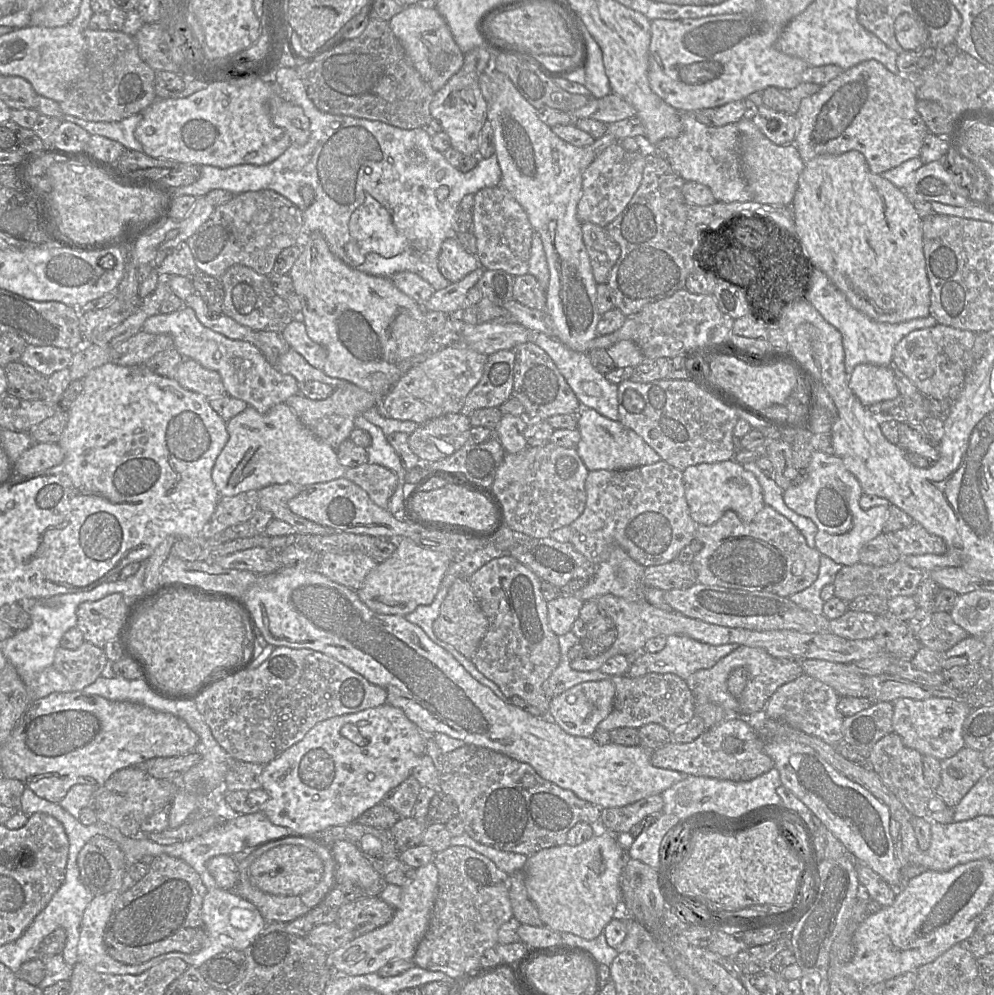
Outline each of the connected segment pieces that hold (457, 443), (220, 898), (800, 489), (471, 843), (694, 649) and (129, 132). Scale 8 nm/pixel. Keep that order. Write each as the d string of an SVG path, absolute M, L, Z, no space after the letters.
M448 413L419 424L409 435L409 447L421 461L435 462L466 444L471 428L469 416Z
M220 887L207 892L202 905L202 919L207 932L204 947L194 954L175 952L180 953L177 958L196 968L199 968L207 960L219 953L230 950L244 951L267 925L267 922L253 904L238 896L233 890Z
M814 451L807 468L807 478L783 492L786 505L797 514L810 518L817 526L816 549L834 562L851 566L859 563L862 546L883 533L888 517L888 506L863 510L859 501L863 490L857 478L834 454Z
M467 833L451 838L451 846L466 846L482 854L508 875L523 870L528 856L520 853L506 852L484 845L472 839Z
M670 635L667 636L666 645L661 651L650 653L647 650L643 650L638 654L638 660L646 665L649 673L672 673L687 681L691 674L698 670L713 667L720 659L733 652L739 646L736 643L715 646L685 635Z
M143 112L133 114L115 122L94 122L64 114L63 120L75 123L91 135L100 135L121 143L127 150L143 151L141 143L135 138L134 131L142 118Z

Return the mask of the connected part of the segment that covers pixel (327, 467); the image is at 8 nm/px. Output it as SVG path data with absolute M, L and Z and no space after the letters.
M286 403L277 404L267 412L248 406L226 426L229 439L212 469L212 480L221 497L273 484L292 483L305 487L328 482L344 477L348 469L340 464L336 451L305 427Z

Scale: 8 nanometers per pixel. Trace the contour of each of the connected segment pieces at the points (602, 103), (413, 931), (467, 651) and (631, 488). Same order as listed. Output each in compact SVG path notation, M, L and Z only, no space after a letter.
M611 92L602 98L589 98L583 107L572 112L573 120L591 118L612 124L636 115L635 109L624 99Z
M431 861L418 868L414 880L401 888L401 907L395 910L390 922L328 953L329 966L334 972L361 976L377 973L381 967L392 960L413 960L416 949L428 930L438 891L438 870L434 862Z
M467 578L456 579L449 588L441 604L439 616L433 622L433 631L440 640L452 645L466 658L472 659L488 631L488 620Z
M660 460L651 465L627 470L589 471L585 482L586 504L583 513L569 525L569 542L595 565L606 561L615 546L623 548L643 567L666 564L695 539L698 524L690 515L683 485L683 471Z

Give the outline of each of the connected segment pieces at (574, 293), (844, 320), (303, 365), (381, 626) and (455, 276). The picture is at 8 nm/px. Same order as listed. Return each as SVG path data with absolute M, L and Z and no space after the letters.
M495 69L489 70L493 82L493 99L488 102L487 119L493 129L495 155L502 174L500 186L523 207L534 231L541 237L550 272L546 290L546 312L556 329L556 339L574 351L588 353L589 342L598 336L596 326L601 315L597 308L597 283L583 242L582 223L577 218L577 204L582 196L584 171L600 153L618 140L613 134L606 132L585 147L577 147L563 141L540 120L537 110L519 94L505 74Z
M815 269L809 281L805 298L810 302L822 317L833 325L842 335L845 354L845 371L852 374L859 364L872 364L876 366L890 366L893 351L898 342L910 332L935 326L936 319L929 315L898 324L876 322L864 313L854 308L845 294L821 270Z
M291 348L280 355L273 366L280 373L294 377L299 384L308 381L319 381L336 388L341 384L347 383L347 380L330 377L322 370L313 367L298 352Z
M287 567L266 576L259 576L257 582L246 592L244 598L262 633L262 637L268 644L275 647L285 646L295 649L307 648L331 656L353 671L361 674L370 683L384 688L387 692L387 704L403 710L409 720L416 724L423 734L434 735L435 733L444 733L452 738L464 741L465 744L489 748L520 762L527 763L532 766L543 779L548 780L561 788L573 791L579 798L595 804L600 808L626 806L648 796L662 794L665 790L689 776L678 771L654 767L651 764L651 755L654 750L649 750L641 745L623 746L614 743L599 745L593 737L573 736L566 733L558 724L547 716L534 717L517 706L505 703L497 697L490 688L473 678L449 652L434 643L418 625L409 622L405 617L400 615L379 614L374 612L361 601L356 591L330 580L318 571L309 571L306 570L306 568Z
M454 236L442 243L438 256L438 268L449 283L462 280L479 267L481 264L478 258L463 250Z

